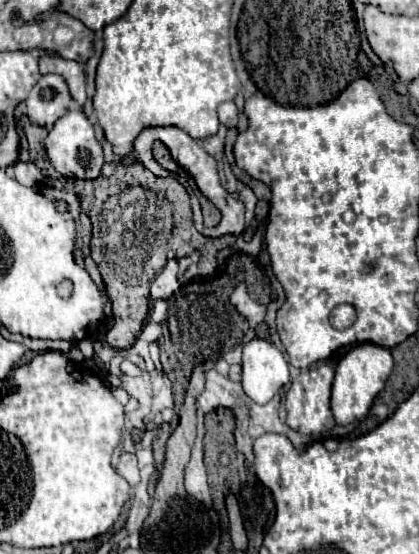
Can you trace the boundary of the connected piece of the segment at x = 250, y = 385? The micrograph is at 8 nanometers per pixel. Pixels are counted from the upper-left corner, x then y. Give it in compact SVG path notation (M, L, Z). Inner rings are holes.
M252 339L244 345L242 387L254 403L268 403L288 381L288 363L270 341Z

